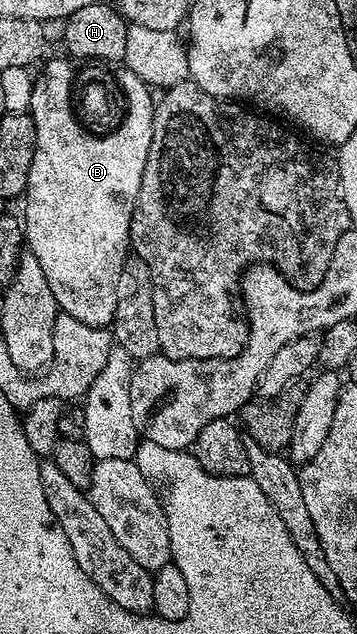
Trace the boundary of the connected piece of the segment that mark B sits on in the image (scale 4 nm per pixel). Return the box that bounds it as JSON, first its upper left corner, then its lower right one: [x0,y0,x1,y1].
[23,55,155,327]

